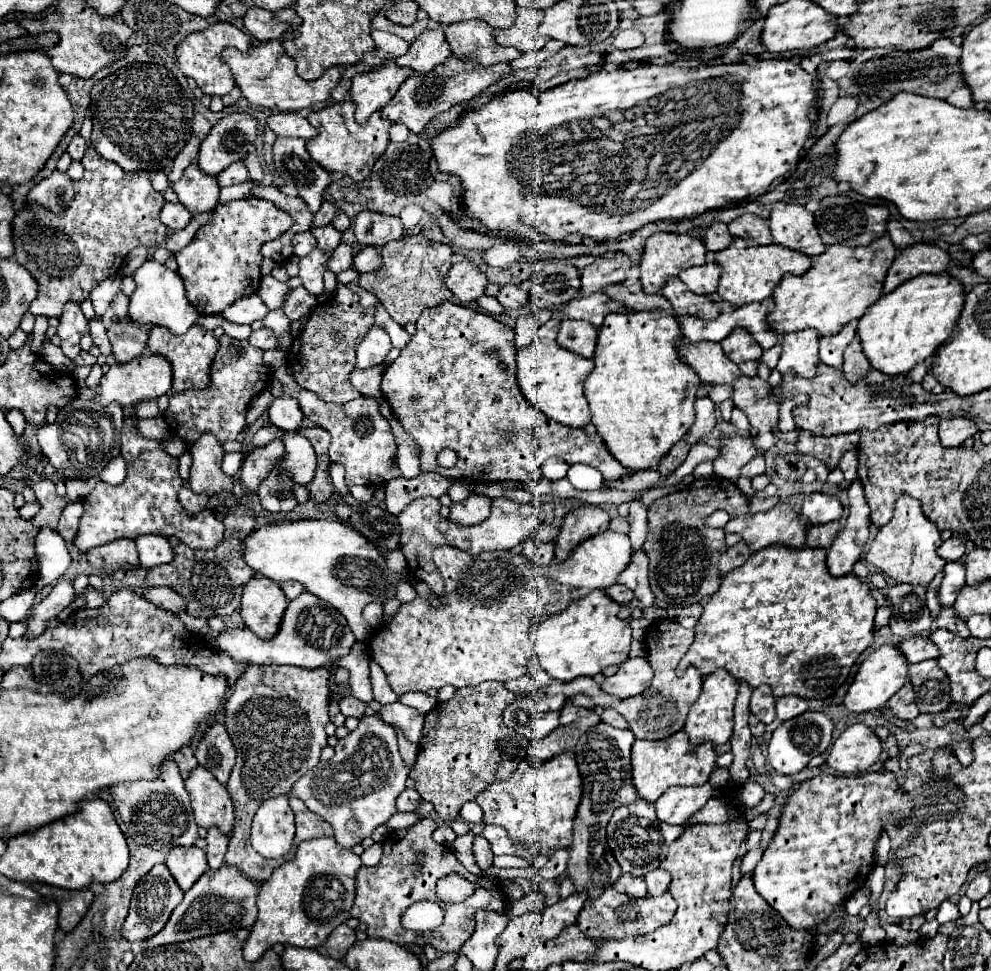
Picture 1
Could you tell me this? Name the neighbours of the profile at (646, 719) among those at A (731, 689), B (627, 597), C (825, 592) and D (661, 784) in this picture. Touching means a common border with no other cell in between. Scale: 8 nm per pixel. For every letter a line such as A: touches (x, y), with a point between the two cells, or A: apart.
A: touches (692, 703)
B: apart
C: touches (687, 650)
D: touches (660, 739)

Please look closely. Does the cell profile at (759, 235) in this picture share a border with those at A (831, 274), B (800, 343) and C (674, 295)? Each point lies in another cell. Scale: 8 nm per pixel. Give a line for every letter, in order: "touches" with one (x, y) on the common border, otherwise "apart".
A: apart
B: apart
C: apart

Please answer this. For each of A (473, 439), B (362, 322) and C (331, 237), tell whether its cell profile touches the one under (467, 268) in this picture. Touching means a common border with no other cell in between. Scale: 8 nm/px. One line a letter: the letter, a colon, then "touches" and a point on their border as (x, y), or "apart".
A: touches (460, 303)
B: apart
C: apart

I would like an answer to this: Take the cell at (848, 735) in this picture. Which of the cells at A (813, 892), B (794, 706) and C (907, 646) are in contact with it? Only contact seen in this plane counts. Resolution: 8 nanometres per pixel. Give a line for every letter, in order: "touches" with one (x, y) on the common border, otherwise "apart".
A: touches (853, 773)
B: apart
C: apart

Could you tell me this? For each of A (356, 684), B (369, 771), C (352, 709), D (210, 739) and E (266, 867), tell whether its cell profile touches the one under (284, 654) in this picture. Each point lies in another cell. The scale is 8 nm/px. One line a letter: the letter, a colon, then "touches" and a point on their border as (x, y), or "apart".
A: touches (344, 655)
B: apart
C: apart
D: apart
E: touches (288, 665)

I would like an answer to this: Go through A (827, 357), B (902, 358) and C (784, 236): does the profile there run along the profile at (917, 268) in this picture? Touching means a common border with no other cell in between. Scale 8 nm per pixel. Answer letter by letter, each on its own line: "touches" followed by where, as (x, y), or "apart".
A: apart
B: touches (915, 277)
C: apart

